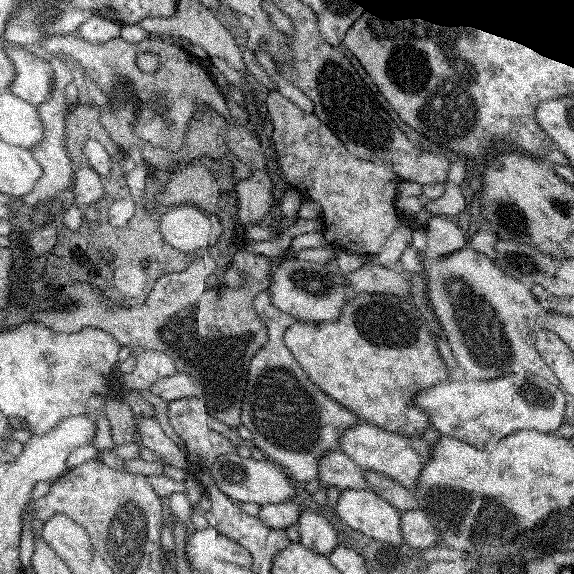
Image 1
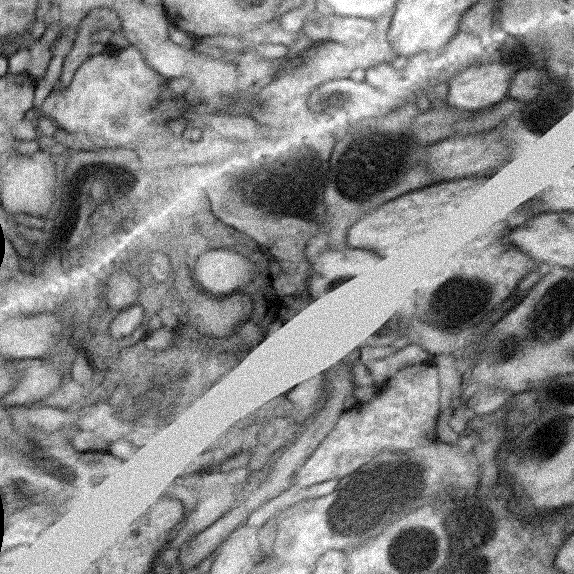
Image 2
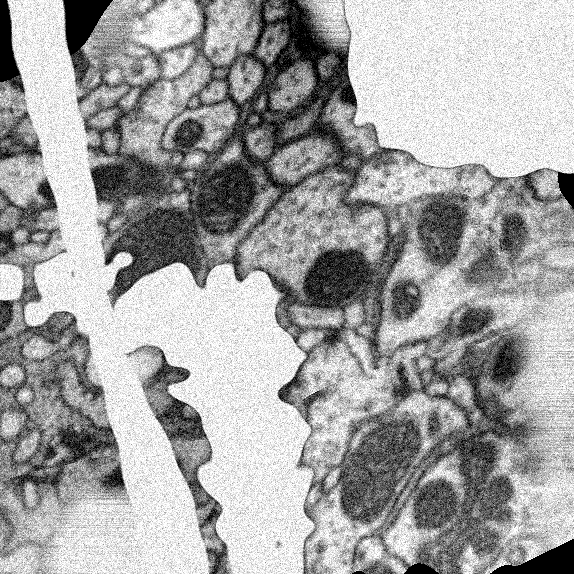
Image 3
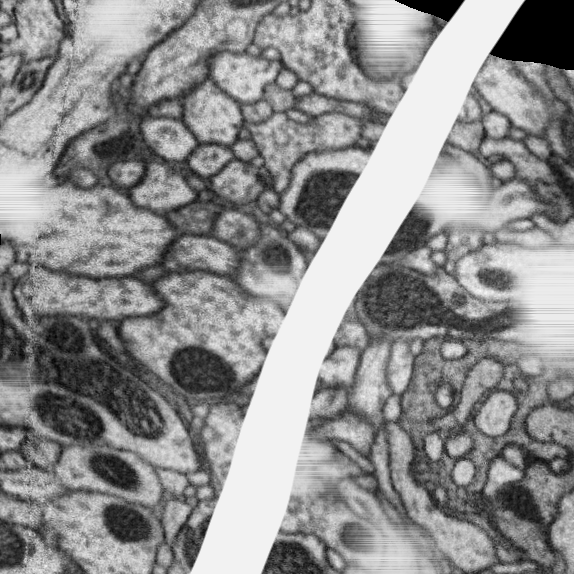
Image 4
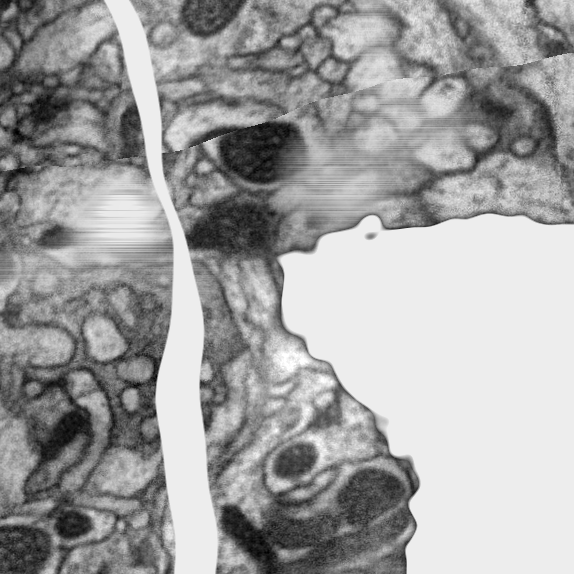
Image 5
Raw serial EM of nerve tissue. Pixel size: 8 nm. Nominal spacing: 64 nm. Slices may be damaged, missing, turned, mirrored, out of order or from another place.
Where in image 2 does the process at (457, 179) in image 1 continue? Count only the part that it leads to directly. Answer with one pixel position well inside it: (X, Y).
(489, 478)

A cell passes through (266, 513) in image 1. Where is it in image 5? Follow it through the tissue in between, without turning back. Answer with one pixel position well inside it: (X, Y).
(366, 102)

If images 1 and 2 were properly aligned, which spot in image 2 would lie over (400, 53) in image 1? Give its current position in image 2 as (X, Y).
(400, 561)

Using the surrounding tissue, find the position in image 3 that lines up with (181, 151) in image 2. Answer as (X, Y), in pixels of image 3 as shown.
(38, 255)

